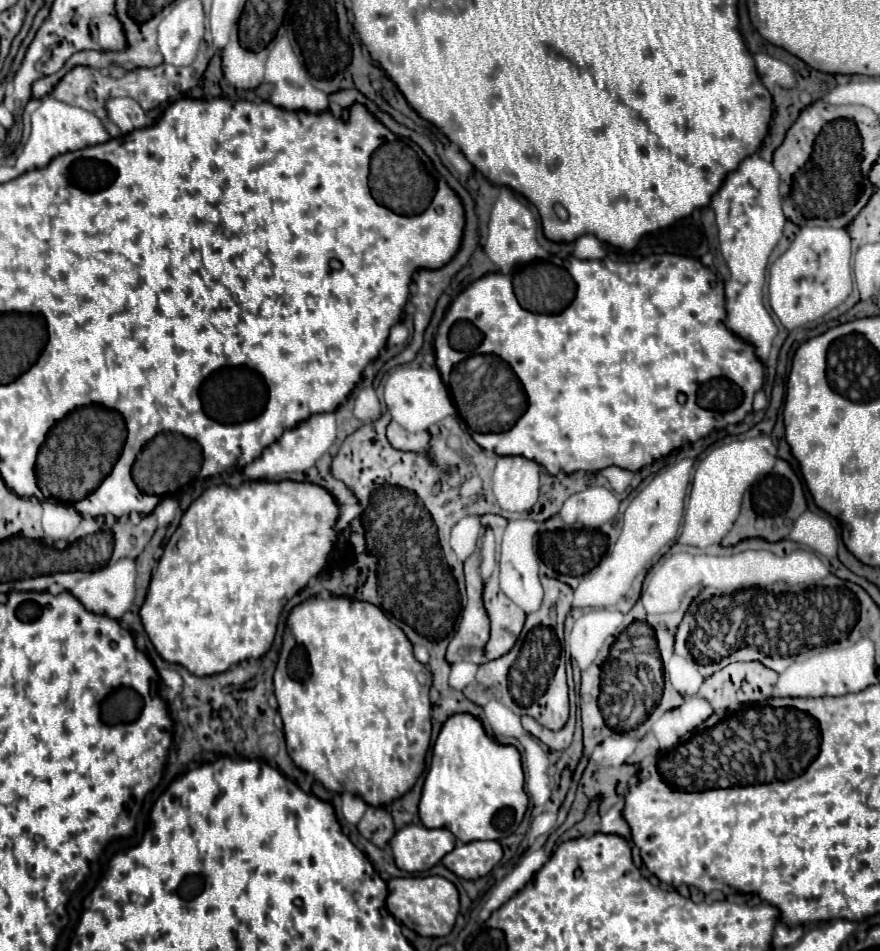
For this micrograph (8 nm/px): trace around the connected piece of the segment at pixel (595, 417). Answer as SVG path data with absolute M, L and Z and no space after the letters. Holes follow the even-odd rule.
M668 253L666 255L650 255L650 257L642 259L640 263L616 263L616 261L610 261L610 259L580 261L576 257L570 257L568 259L568 273L572 273L572 279L576 281L576 297L568 305L568 309L564 309L564 313L548 317L548 315L524 311L518 305L516 295L512 291L510 275L490 273L486 277L476 279L472 285L468 285L458 295L458 299L450 303L448 313L444 315L444 319L468 321L480 333L480 335L472 337L472 341L474 341L472 345L464 343L466 347L460 347L464 351L462 352L464 359L460 359L458 363L470 357L472 353L504 357L504 361L508 361L508 365L512 365L512 371L520 377L520 383L524 385L524 391L526 391L526 397L528 397L528 409L516 421L516 425L512 429L508 429L504 433L472 433L472 439L482 449L492 451L496 455L522 455L522 457L532 459L538 465L546 467L548 473L552 473L552 475L558 475L558 471L564 471L564 473L600 471L600 469L610 467L610 465L622 467L626 471L638 471L644 465L650 465L654 459L666 457L672 449L678 449L688 441L696 441L696 439L706 437L712 429L722 429L726 425L740 423L752 411L752 399L762 389L762 383L764 383L764 367L758 361L758 357L754 355L754 349L726 329L726 325L724 325L724 317L726 317L724 283L708 267L702 267L702 263L698 259L690 259L690 257L682 257L682 255L668 255ZM678 393L686 395L684 405L678 403L678 399L676 399Z

